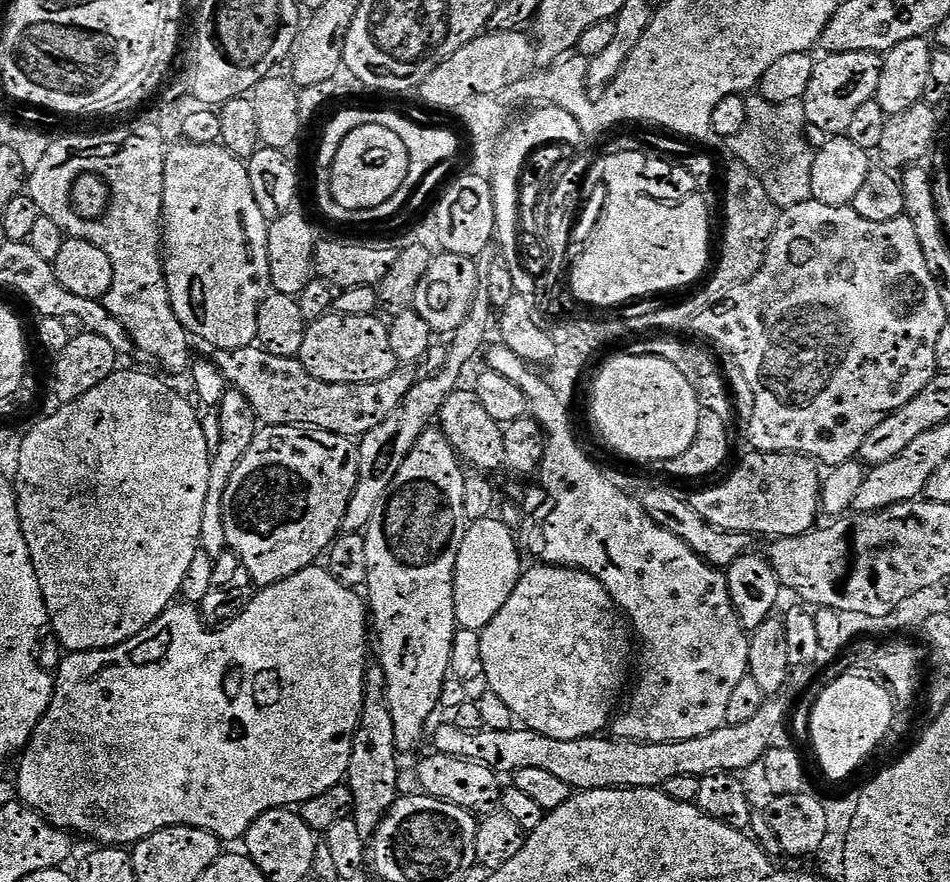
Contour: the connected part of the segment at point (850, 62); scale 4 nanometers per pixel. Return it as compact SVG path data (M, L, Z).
M834 52L823 58L825 60L816 60L814 74L810 74L810 86L806 86L802 103L809 125L831 138L845 135L858 109L874 99L882 60L874 52Z

